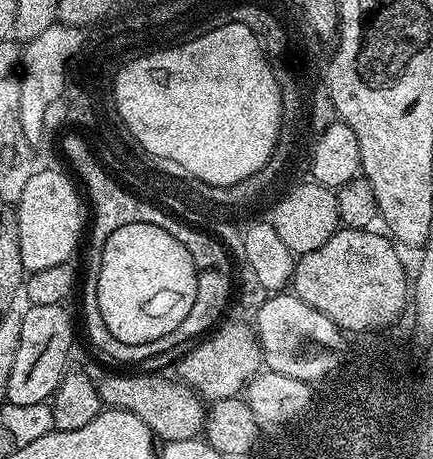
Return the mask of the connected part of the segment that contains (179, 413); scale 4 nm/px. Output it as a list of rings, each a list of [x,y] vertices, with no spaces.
[[[109,376],[105,381],[100,381],[102,405],[109,408],[122,408],[133,412],[146,426],[152,430],[154,437],[162,441],[170,440],[192,440],[202,435],[207,419],[207,408],[202,397],[194,392],[190,385],[180,379],[168,380],[165,376]]]

